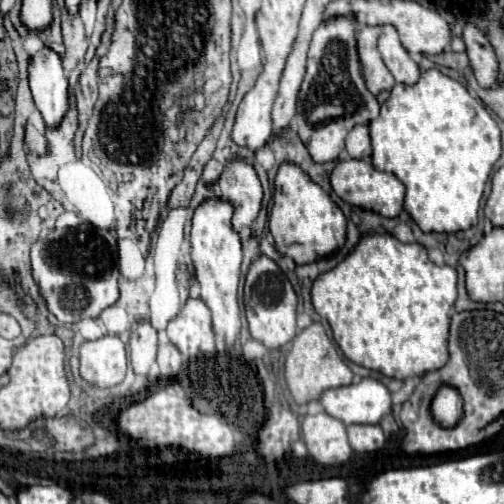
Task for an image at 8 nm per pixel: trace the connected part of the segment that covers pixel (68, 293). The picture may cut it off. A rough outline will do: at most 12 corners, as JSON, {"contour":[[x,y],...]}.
{"contour":[[80,225],[32,245],[60,323],[120,297],[116,233]]}

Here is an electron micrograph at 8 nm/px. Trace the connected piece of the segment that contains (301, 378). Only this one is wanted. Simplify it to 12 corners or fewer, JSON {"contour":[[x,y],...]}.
{"contour":[[322,323],[294,337],[284,375],[298,405],[354,377]]}

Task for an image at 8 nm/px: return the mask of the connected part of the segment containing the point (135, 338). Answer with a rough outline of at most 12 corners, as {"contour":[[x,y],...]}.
{"contour":[[142,319],[130,333],[130,361],[146,375],[156,361],[158,333]]}

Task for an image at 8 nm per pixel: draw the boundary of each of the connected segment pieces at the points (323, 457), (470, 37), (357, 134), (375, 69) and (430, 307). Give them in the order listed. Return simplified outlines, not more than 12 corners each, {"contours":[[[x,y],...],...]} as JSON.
{"contours":[[[326,413],[306,415],[302,435],[320,465],[352,455],[346,425]],[[472,23],[464,43],[476,81],[498,85],[498,57],[486,35]],[[356,125],[346,137],[354,159],[370,161],[372,145],[366,125]],[[392,25],[362,27],[356,49],[372,95],[420,77]],[[366,235],[314,281],[352,363],[448,363],[456,269]]]}

